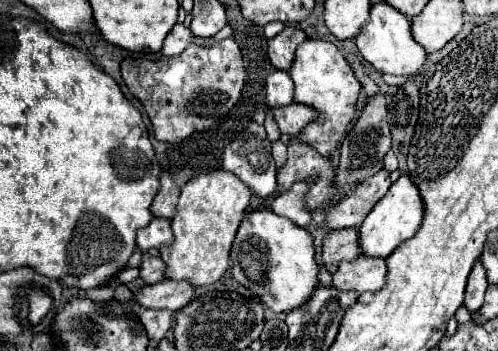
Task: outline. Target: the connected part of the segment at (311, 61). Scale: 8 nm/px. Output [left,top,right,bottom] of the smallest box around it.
[289,39,361,157]

